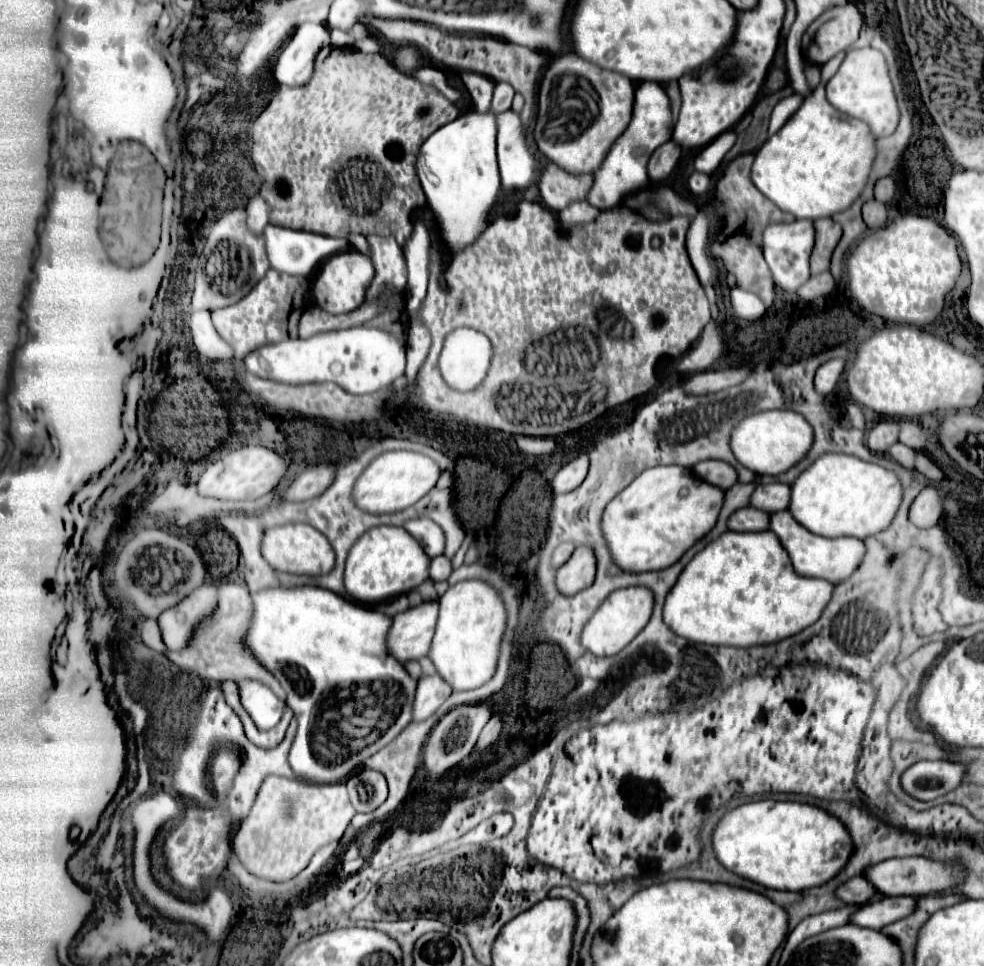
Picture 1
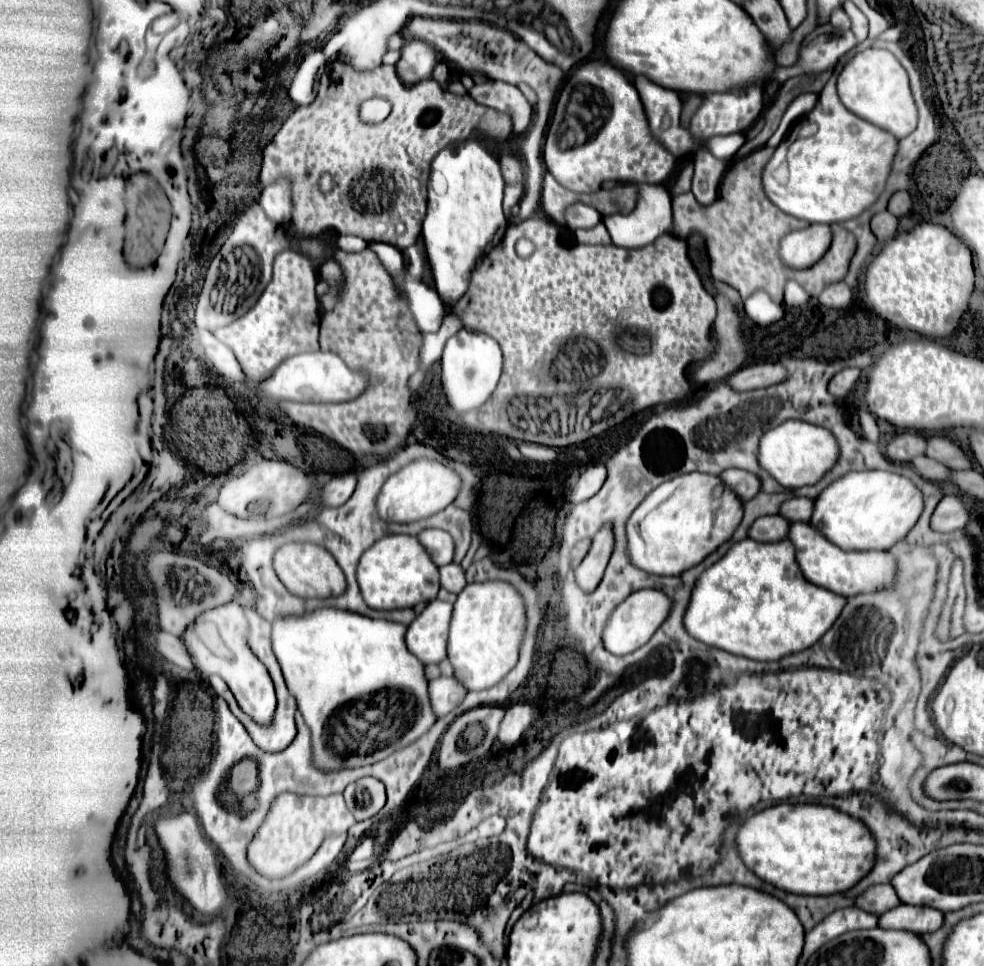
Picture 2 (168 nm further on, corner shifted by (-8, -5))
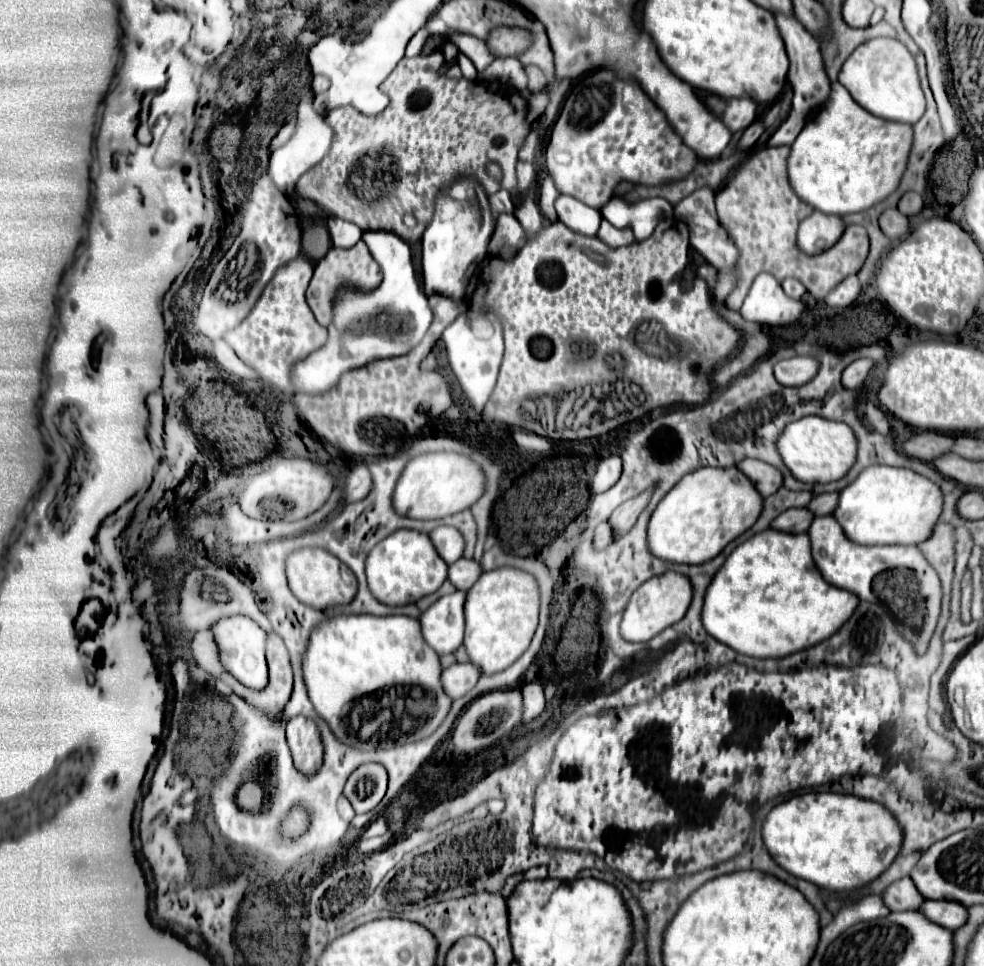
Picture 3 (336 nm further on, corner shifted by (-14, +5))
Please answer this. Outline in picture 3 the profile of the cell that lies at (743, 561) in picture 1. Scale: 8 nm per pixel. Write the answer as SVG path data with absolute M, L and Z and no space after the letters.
M766 529L752 535L742 545L738 545L728 555L722 569L718 569L714 581L710 583L710 589L706 591L706 599L702 607L702 625L714 639L732 647L738 653L760 657L760 659L786 657L790 653L808 649L828 639L832 633L836 633L842 627L842 623L850 617L856 605L858 605L858 597L854 593L828 585L822 579L820 571L812 561L810 539L806 533L792 535L792 533Z

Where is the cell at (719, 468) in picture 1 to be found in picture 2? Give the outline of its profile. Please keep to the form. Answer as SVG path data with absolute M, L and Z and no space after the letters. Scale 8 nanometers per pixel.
M728 469L720 475L724 483L742 499L750 501L760 493L760 479L754 473L748 473L744 469Z

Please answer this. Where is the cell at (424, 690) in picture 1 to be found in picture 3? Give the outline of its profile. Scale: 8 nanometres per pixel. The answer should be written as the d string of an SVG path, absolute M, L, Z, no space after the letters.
M454 663L442 671L442 687L446 695L454 701L464 697L480 679L480 671L472 663Z

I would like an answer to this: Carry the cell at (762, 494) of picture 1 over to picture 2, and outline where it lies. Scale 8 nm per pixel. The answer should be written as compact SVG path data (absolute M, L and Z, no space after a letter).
M794 497L780 507L780 515L792 523L796 523L796 521L808 523L812 517L812 511L814 511L812 505L814 505L814 501L808 497Z

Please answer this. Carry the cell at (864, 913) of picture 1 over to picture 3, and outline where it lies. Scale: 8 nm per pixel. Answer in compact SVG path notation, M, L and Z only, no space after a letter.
M926 899L918 911L924 917L928 917L930 921L934 921L950 931L954 931L966 923L966 907L958 905L954 901L930 901L930 899Z

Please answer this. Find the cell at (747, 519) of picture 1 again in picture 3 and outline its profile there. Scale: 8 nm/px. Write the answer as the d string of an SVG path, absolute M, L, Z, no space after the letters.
M794 507L794 509L782 511L770 523L770 529L778 529L778 531L786 531L786 533L806 533L810 523L812 523L812 519L814 519L814 515L808 509Z

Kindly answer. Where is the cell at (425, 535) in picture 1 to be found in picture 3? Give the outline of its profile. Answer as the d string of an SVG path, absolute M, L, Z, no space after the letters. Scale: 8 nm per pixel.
M440 525L430 533L430 539L438 551L438 555L450 565L454 561L458 561L462 557L464 551L464 539L462 533L458 533L458 529L448 527L448 525Z

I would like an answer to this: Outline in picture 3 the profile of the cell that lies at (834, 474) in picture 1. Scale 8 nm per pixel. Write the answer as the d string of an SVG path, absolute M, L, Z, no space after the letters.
M890 465L866 467L838 493L834 517L858 545L918 545L926 541L942 511L942 491L928 477Z

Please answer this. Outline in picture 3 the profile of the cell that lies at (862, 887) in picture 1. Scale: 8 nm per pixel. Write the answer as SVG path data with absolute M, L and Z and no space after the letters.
M904 877L884 889L882 901L890 911L916 911L924 897L918 893L912 879Z

